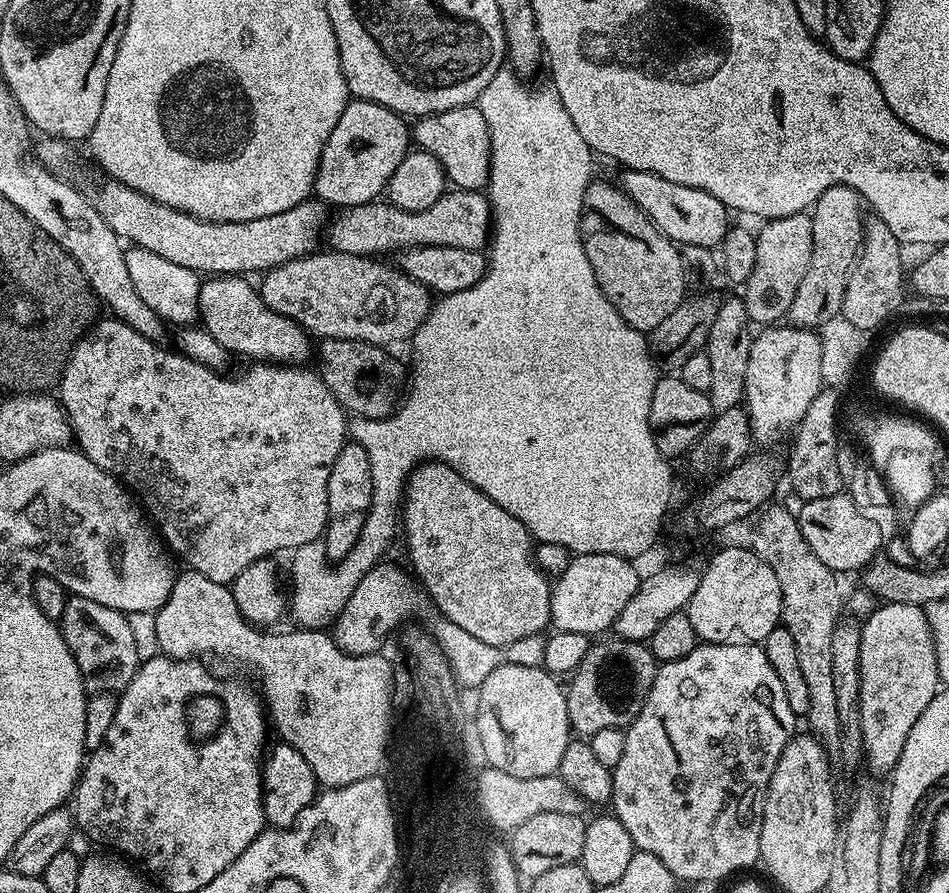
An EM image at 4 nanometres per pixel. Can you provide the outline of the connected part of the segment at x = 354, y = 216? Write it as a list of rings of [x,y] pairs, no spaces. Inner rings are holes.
[[[445,191],[438,202],[434,202],[434,206],[421,212],[407,212],[374,199],[369,204],[343,209],[339,215],[327,229],[327,243],[329,240],[332,243],[329,245],[338,252],[373,258],[384,254],[380,252],[396,254],[401,250],[426,246],[458,246],[458,250],[481,250],[489,243],[490,225],[493,223],[488,197],[483,191]]]

